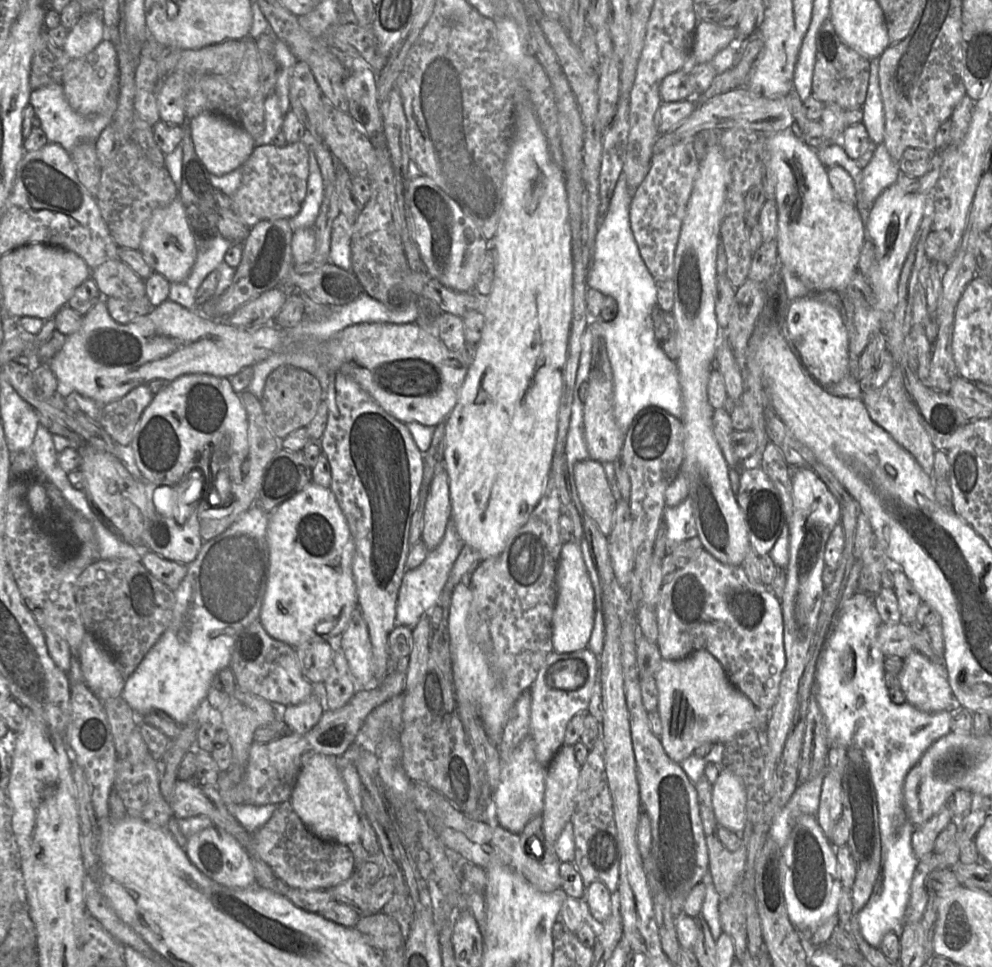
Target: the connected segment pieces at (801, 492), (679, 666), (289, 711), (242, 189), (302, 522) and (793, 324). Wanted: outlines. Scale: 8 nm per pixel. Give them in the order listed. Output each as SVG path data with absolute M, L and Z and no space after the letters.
M792 467L791 482L793 513L788 527L789 562L785 568L785 589L780 598L784 624L786 666L781 676L778 696L770 711L766 726L769 759L764 772L765 800L773 790L776 765L781 758L788 733L794 722L799 683L809 660L809 650L822 608L826 589L822 580L826 543L835 525L841 522L842 514L842 506L838 500L812 469Z
M697 650L680 660L662 659L655 674L658 689L658 712L662 723L660 740L667 755L681 763L704 742L727 743L741 730L754 725L756 707L728 679L721 663L707 650Z
M313 695L297 705L287 706L283 720L292 733L305 734L320 721L324 712L319 698Z
M301 140L276 147L272 144L257 146L242 165L241 183L232 199L232 210L247 227L262 220L291 219L304 203L309 177L307 145Z
M311 482L300 492L281 503L272 513L269 514L267 544L269 549L269 571L266 591L259 614L259 621L265 631L273 639L286 643L293 648L308 641L327 641L330 644L335 644L346 629L351 613L356 607L358 607L358 599L352 573L352 561L354 555L353 539L347 520L330 488L325 488Z
M812 297L798 298L790 302L786 322L792 342L815 381L826 387L849 374L849 335L840 308Z

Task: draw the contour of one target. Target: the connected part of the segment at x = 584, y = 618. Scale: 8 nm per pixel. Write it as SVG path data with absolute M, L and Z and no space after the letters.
M565 542L561 549L556 574L557 599L552 620L553 651L571 653L586 649L595 622L595 592L591 583L580 544Z

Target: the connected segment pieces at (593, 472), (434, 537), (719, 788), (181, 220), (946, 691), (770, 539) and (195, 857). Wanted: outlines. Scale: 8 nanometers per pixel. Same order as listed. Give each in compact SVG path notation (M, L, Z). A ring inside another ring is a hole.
M591 459L579 461L574 466L574 477L584 512L597 523L602 533L609 537L617 501L602 464Z
M444 465L436 471L432 479L424 509L421 540L429 552L442 541L451 516L449 476Z
M721 767L712 785L712 805L718 825L740 834L746 824L746 791L742 780Z
M178 196L169 204L154 210L144 228L139 251L146 263L170 283L187 278L198 253L197 237L189 225L185 207Z
M917 650L903 659L903 666L897 674L897 678L905 695L906 702L921 711L936 713L949 710L955 703L944 663L934 662Z
M747 467L741 471L736 501L745 517L751 547L759 556L769 554L781 535L785 515L777 488L761 467Z
M212 825L190 837L185 851L204 875L221 885L246 888L256 882L252 856L234 836L220 827Z

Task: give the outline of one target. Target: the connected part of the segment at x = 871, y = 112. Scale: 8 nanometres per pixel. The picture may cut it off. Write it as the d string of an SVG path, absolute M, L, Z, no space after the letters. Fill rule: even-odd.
M879 58L870 59L870 77L865 102L862 106L862 122L869 139L876 144L884 141L885 115L878 76Z

